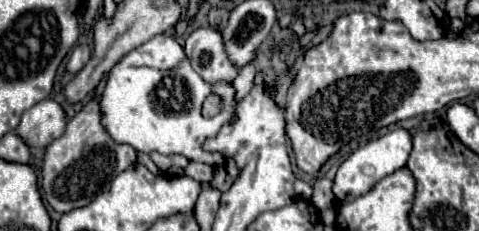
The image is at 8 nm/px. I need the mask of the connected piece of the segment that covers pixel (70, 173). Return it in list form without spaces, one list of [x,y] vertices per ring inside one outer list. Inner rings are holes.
[[[98,99],[90,101],[68,121],[64,135],[46,147],[42,157],[42,197],[54,211],[68,213],[96,199],[104,191],[108,175],[112,181],[134,161],[136,151],[132,147],[114,143],[100,125]]]

